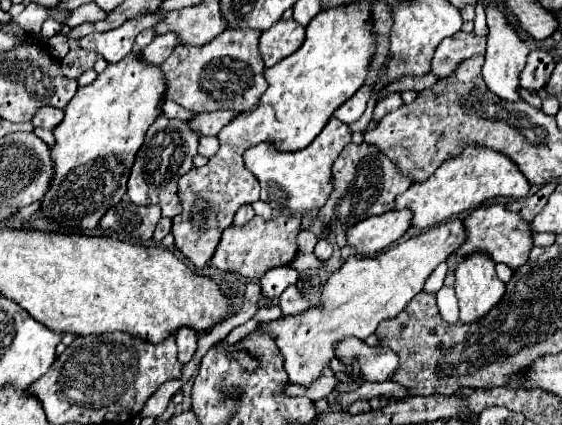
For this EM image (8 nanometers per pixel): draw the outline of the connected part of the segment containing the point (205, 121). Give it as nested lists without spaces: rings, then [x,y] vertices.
[[[217,110],[217,112],[205,112],[197,114],[195,118],[189,120],[193,130],[201,130],[203,136],[217,136],[219,130],[229,124],[237,116],[235,110]]]

